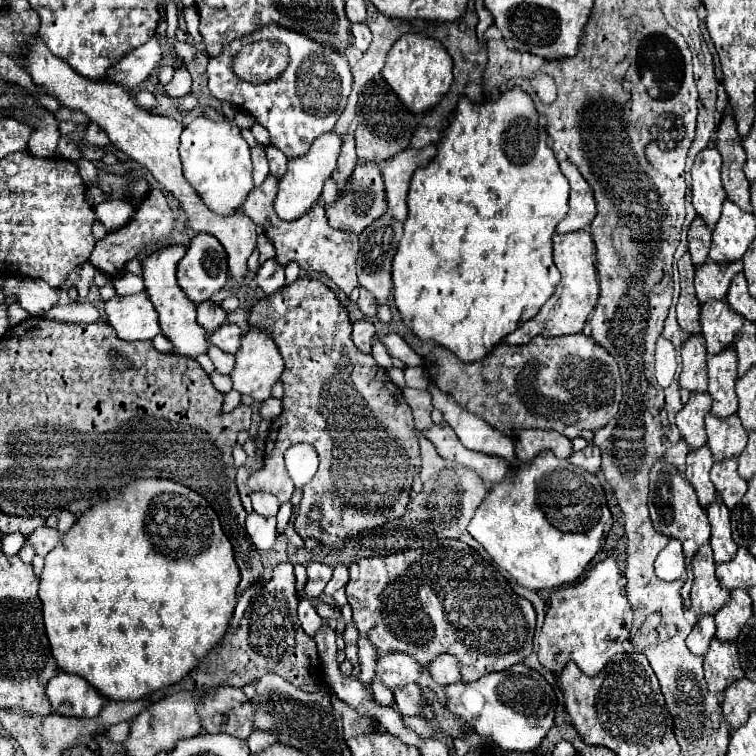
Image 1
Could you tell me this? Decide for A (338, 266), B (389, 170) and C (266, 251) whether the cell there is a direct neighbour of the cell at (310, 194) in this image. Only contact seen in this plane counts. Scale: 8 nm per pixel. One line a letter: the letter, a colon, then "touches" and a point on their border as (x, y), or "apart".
A: touches (276, 213)
B: apart
C: apart

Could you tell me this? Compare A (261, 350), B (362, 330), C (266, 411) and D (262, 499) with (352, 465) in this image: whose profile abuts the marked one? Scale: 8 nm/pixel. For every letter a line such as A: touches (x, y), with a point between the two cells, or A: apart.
A: touches (276, 346)
B: touches (354, 343)
C: touches (280, 413)
D: touches (265, 491)

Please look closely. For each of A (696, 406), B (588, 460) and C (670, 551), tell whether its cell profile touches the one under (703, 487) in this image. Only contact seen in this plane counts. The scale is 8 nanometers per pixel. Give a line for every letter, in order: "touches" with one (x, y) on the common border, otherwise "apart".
A: touches (699, 448)
B: apart
C: apart

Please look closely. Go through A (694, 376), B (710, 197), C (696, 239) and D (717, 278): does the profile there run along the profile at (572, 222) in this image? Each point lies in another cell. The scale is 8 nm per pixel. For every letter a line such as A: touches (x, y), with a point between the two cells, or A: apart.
A: apart
B: apart
C: apart
D: apart

